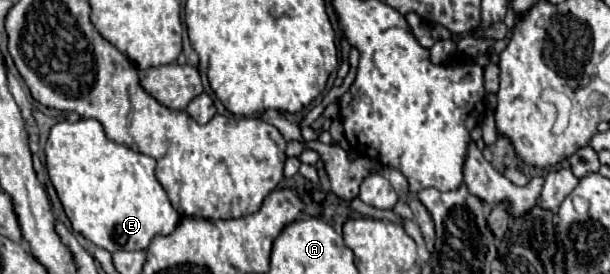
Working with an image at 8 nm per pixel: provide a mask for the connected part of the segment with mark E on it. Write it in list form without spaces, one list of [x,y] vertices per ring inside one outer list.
[[[97,120],[59,122],[51,128],[47,144],[47,170],[73,232],[99,248],[145,250],[153,236],[167,236],[179,224],[163,186],[155,178],[155,158],[135,152],[105,136]]]

